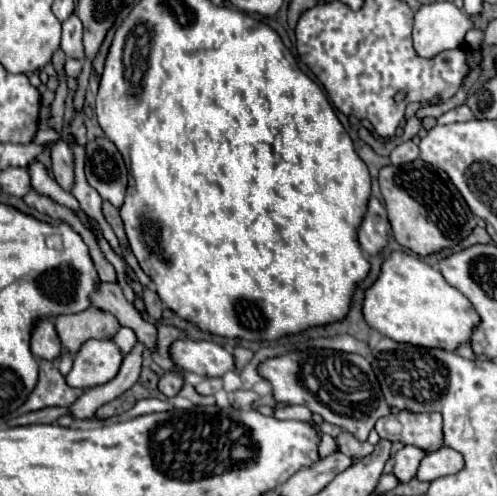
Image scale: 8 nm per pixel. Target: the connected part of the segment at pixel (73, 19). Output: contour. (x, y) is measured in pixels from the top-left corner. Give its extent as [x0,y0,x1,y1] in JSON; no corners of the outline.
[60,14,84,58]

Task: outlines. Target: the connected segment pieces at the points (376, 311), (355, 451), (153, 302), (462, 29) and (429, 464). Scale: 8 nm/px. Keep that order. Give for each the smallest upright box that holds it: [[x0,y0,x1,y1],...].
[[362,252,480,352],[336,432,374,456],[144,288,162,322],[412,2,472,58],[418,448,464,480]]

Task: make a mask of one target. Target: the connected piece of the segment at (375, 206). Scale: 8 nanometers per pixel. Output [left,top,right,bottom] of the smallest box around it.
[358,196,392,256]

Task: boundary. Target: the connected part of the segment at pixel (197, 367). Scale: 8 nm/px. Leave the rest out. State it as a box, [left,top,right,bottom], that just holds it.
[170,340,234,378]

